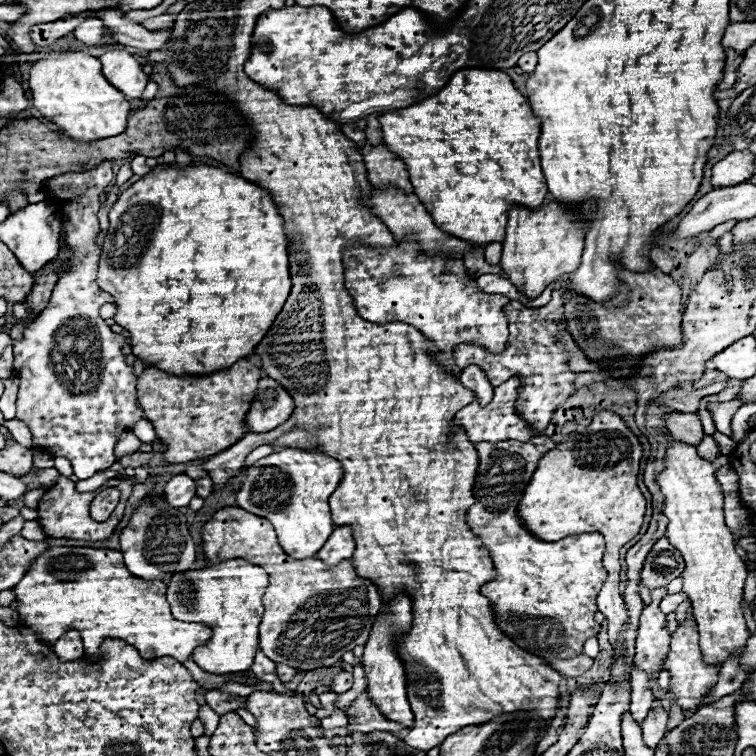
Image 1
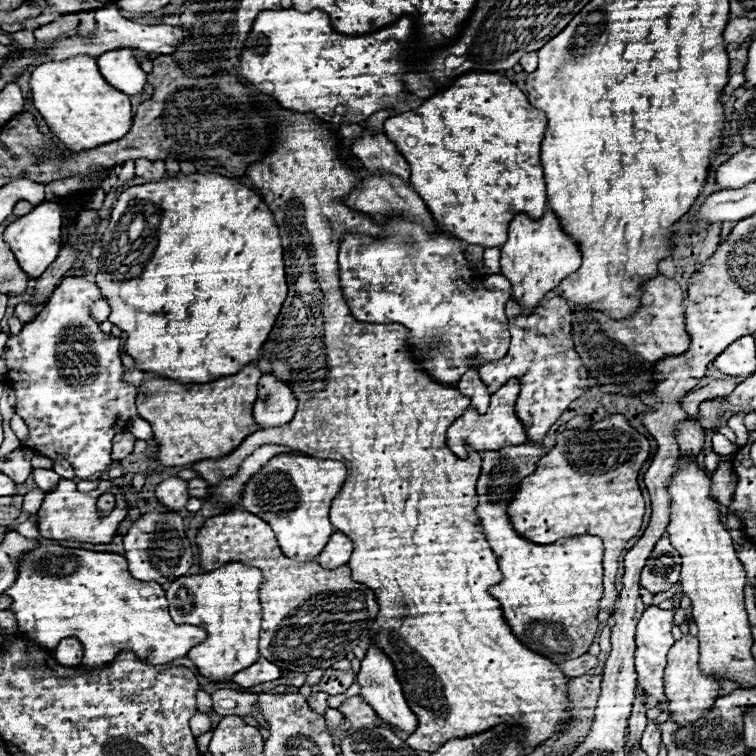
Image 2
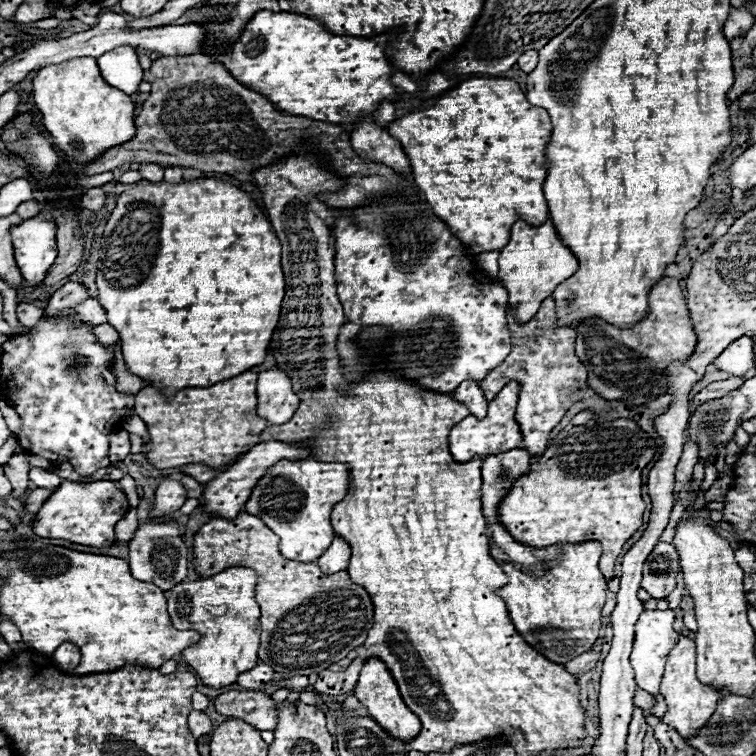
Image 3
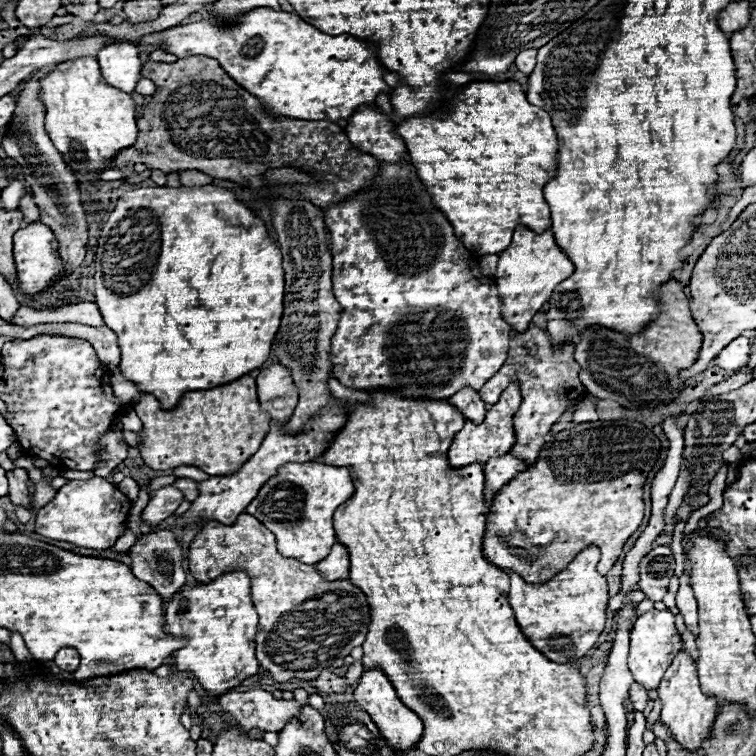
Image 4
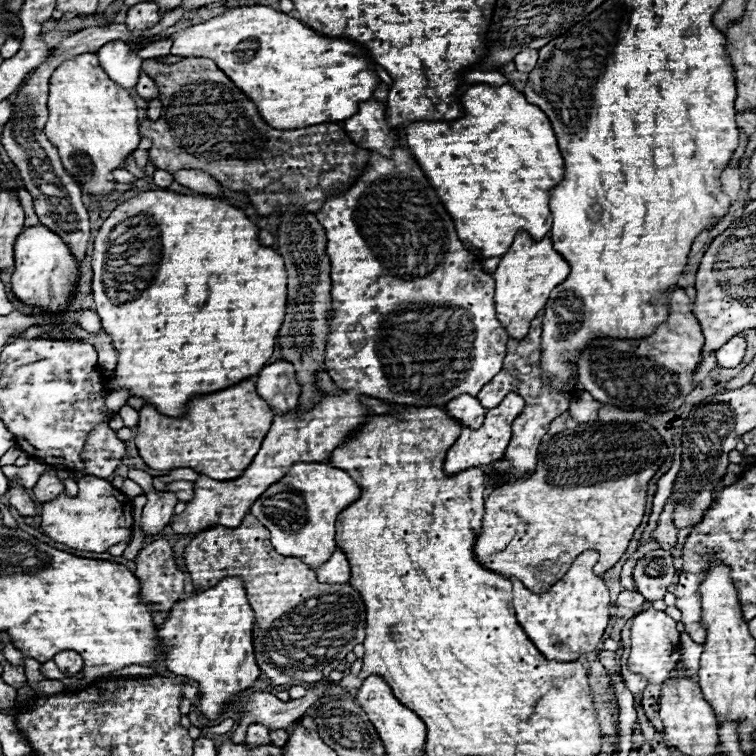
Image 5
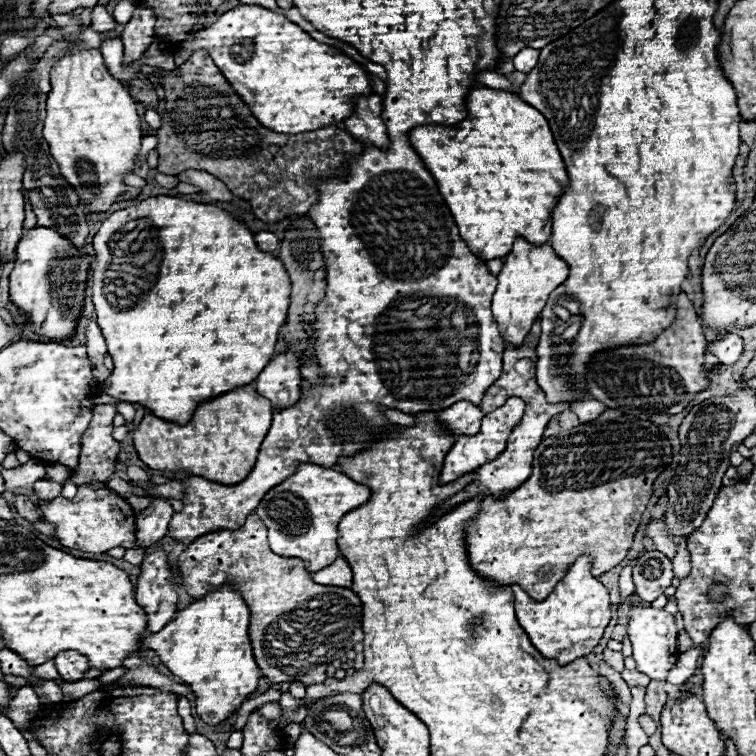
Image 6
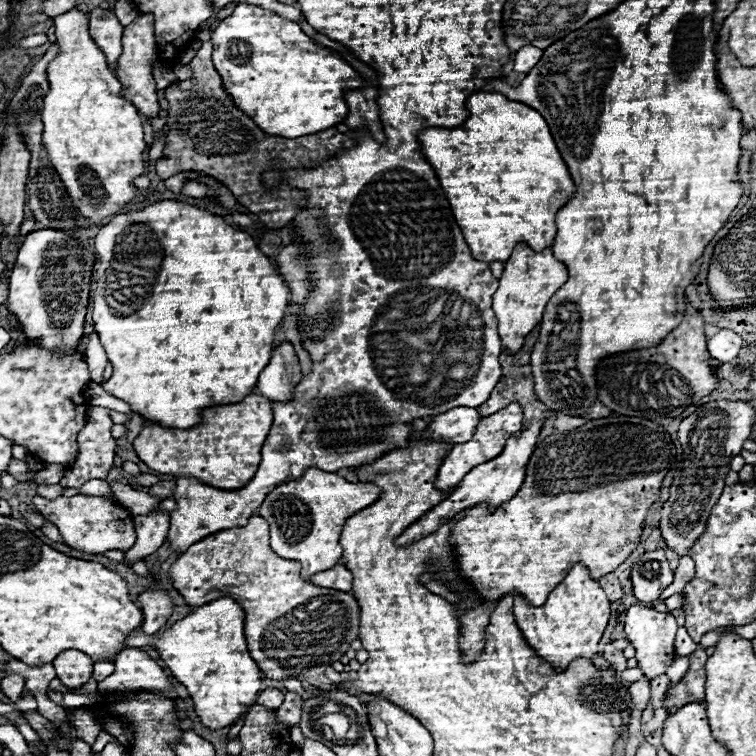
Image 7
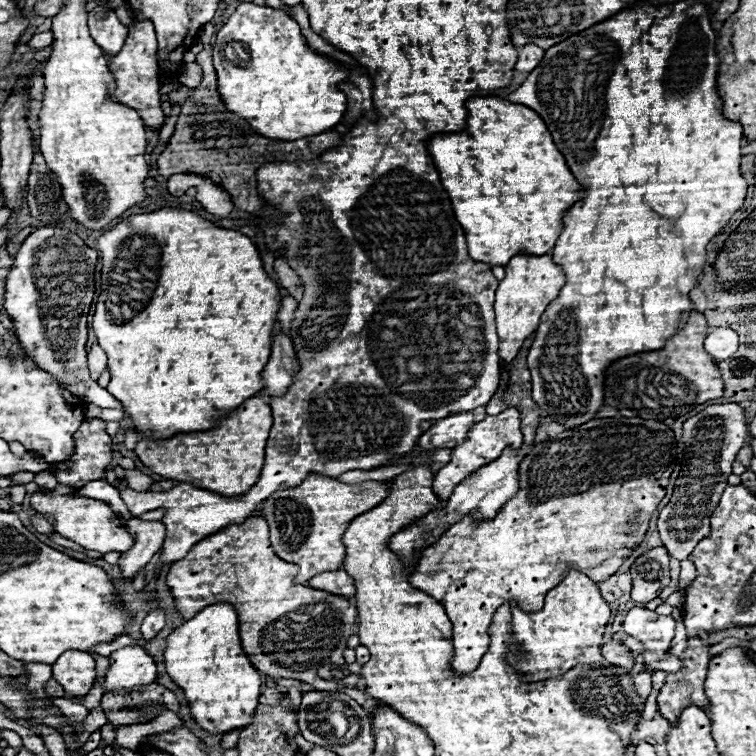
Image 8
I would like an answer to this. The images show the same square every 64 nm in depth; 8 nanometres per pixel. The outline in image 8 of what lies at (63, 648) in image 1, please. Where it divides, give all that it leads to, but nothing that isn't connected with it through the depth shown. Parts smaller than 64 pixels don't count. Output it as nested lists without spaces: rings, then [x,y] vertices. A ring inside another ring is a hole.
[[[64,652],[54,664],[52,664],[54,678],[64,686],[64,690],[72,696],[84,696],[94,684],[96,670],[94,670],[94,658],[88,652]]]

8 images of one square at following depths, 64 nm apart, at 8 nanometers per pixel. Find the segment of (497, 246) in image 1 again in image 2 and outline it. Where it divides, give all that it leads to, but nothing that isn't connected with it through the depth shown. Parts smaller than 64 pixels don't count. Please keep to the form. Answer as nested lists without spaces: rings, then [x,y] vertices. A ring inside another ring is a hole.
[[[486,248],[484,250],[484,266],[486,274],[498,274],[500,272],[500,248]]]

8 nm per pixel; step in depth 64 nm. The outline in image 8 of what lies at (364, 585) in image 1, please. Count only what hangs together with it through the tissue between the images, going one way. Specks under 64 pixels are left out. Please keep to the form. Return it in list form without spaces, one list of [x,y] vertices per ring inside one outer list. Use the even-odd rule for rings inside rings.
[[[252,516],[244,524],[232,524],[194,544],[182,560],[170,566],[166,584],[176,598],[176,610],[182,614],[182,618],[190,618],[210,604],[230,602],[238,612],[244,652],[248,654],[252,664],[266,676],[294,678],[310,684],[314,690],[340,690],[336,682],[320,678],[318,670],[328,664],[344,664],[342,652],[346,650],[346,642],[350,636],[354,636],[356,628],[356,606],[344,596],[308,588],[304,584],[294,584],[296,572],[296,564],[288,564],[272,552],[268,522],[260,516]]]

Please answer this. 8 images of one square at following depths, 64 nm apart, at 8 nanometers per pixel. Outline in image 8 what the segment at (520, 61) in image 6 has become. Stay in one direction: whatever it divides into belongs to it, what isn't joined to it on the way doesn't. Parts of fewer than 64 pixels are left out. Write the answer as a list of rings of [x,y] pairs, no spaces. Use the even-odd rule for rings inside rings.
[[[526,44],[520,48],[518,54],[518,62],[516,62],[516,70],[518,72],[532,72],[532,68],[536,68],[536,64],[542,60],[544,50],[536,48],[536,44]]]

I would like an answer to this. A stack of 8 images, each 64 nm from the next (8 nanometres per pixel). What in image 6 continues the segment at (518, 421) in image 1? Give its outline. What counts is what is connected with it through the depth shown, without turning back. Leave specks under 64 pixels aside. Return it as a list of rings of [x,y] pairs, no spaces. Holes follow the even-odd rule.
[[[512,396],[512,398],[506,400],[504,406],[496,408],[494,412],[490,412],[490,414],[486,414],[482,418],[482,428],[480,428],[478,434],[474,434],[474,436],[460,436],[456,440],[456,444],[450,448],[450,452],[446,454],[442,476],[440,476],[440,484],[454,482],[460,476],[476,470],[478,466],[482,466],[486,462],[492,462],[496,456],[500,456],[500,452],[504,452],[504,448],[506,448],[506,440],[508,440],[512,428],[516,426],[516,420],[520,420],[522,414],[524,414],[524,400],[518,398],[518,396]]]

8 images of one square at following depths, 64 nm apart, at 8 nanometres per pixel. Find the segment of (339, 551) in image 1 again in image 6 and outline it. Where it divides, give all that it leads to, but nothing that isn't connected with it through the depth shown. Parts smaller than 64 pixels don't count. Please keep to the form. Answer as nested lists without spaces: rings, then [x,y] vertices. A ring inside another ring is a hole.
[[[338,556],[330,566],[314,572],[314,582],[324,584],[324,586],[348,588],[352,584],[352,570],[350,570],[348,562],[342,556]]]

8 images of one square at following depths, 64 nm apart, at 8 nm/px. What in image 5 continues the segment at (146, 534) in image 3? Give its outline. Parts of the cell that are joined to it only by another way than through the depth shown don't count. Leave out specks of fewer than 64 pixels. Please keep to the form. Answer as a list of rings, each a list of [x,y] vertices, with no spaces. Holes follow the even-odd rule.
[[[158,536],[154,538],[152,542],[148,542],[136,556],[136,576],[138,580],[142,582],[142,598],[144,602],[154,602],[154,604],[160,604],[160,608],[156,608],[156,624],[160,626],[172,604],[182,596],[184,592],[184,572],[176,566],[176,556],[174,556],[174,548],[170,546],[170,540],[166,536]]]

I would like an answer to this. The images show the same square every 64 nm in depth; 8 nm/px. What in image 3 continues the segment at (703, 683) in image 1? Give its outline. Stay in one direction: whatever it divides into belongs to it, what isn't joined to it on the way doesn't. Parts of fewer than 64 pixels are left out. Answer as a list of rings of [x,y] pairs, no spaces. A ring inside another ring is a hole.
[[[680,638],[678,644],[672,648],[672,652],[668,654],[668,662],[666,662],[666,672],[660,684],[660,694],[666,700],[666,714],[662,716],[662,722],[668,726],[674,726],[678,730],[678,734],[682,738],[688,736],[696,736],[698,728],[702,728],[708,718],[712,716],[712,712],[716,710],[716,702],[720,700],[720,692],[712,686],[702,684],[696,678],[696,642],[690,638]]]

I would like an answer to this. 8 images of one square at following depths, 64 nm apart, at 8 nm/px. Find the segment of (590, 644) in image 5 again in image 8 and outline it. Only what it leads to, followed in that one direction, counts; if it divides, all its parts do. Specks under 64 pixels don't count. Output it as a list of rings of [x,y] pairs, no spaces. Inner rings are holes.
[[[572,570],[564,582],[546,594],[546,606],[542,610],[524,612],[518,606],[512,608],[512,632],[514,640],[520,644],[522,656],[512,652],[508,660],[516,670],[522,672],[524,682],[538,682],[560,676],[574,664],[600,663],[603,659],[600,644],[608,618],[610,608],[598,590],[598,584],[594,584],[586,574]]]

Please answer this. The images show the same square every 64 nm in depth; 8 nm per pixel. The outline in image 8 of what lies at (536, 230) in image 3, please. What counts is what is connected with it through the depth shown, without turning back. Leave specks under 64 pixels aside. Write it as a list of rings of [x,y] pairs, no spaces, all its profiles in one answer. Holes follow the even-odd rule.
[[[516,254],[506,264],[506,276],[504,280],[500,280],[500,286],[496,290],[496,302],[494,302],[502,362],[512,362],[516,358],[520,346],[538,328],[542,312],[558,296],[564,282],[566,282],[566,276],[562,268],[552,262],[550,254],[544,254],[544,256]]]

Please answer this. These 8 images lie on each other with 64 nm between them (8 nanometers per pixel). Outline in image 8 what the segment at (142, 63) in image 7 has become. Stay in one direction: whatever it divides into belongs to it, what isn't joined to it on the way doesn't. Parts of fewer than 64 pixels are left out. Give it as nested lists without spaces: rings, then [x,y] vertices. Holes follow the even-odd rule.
[[[140,20],[128,26],[128,36],[124,42],[124,48],[108,60],[108,66],[114,74],[116,80],[116,90],[112,94],[112,98],[116,102],[122,102],[130,108],[134,108],[140,118],[144,120],[146,126],[160,130],[160,126],[164,124],[164,112],[160,108],[160,84],[158,84],[158,62],[156,62],[156,34],[154,34],[154,26],[150,20]]]

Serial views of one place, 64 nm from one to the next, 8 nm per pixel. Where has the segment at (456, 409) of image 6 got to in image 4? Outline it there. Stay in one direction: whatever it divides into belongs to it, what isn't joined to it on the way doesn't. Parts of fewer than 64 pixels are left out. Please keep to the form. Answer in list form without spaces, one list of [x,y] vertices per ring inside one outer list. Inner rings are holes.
[[[462,388],[460,392],[456,392],[456,396],[448,398],[450,404],[454,404],[468,420],[480,424],[480,420],[484,420],[486,416],[486,404],[482,402],[480,394],[474,388]]]

